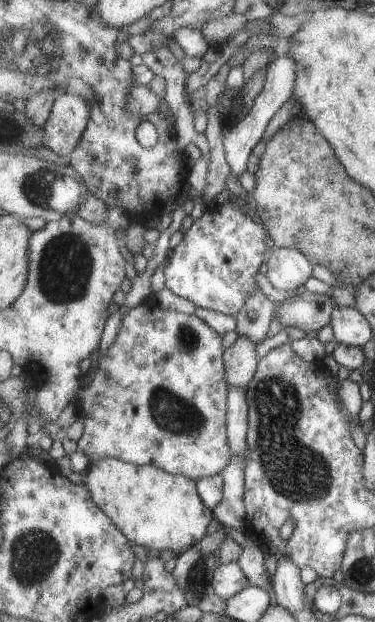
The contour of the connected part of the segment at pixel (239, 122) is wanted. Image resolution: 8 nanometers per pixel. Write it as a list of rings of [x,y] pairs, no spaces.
[[[288,54],[284,57],[276,58],[267,67],[267,81],[265,89],[255,100],[255,105],[250,109],[243,119],[237,119],[230,124],[225,133],[225,149],[227,152],[227,161],[230,163],[231,172],[237,176],[242,175],[248,169],[248,159],[252,155],[252,151],[256,149],[256,145],[260,143],[262,135],[266,133],[268,123],[272,121],[272,117],[276,115],[278,109],[282,109],[286,102],[293,97],[293,90],[296,84],[298,63]]]

